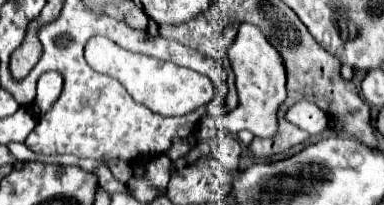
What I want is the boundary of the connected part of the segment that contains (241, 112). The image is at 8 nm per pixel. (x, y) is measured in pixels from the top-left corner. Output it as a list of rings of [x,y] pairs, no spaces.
[[[241,23],[235,41],[229,47],[229,59],[235,73],[239,105],[233,111],[229,111],[223,119],[216,121],[217,129],[233,135],[247,129],[255,137],[273,137],[277,133],[277,111],[287,97],[283,57],[273,45],[269,45],[259,27],[251,23]]]

